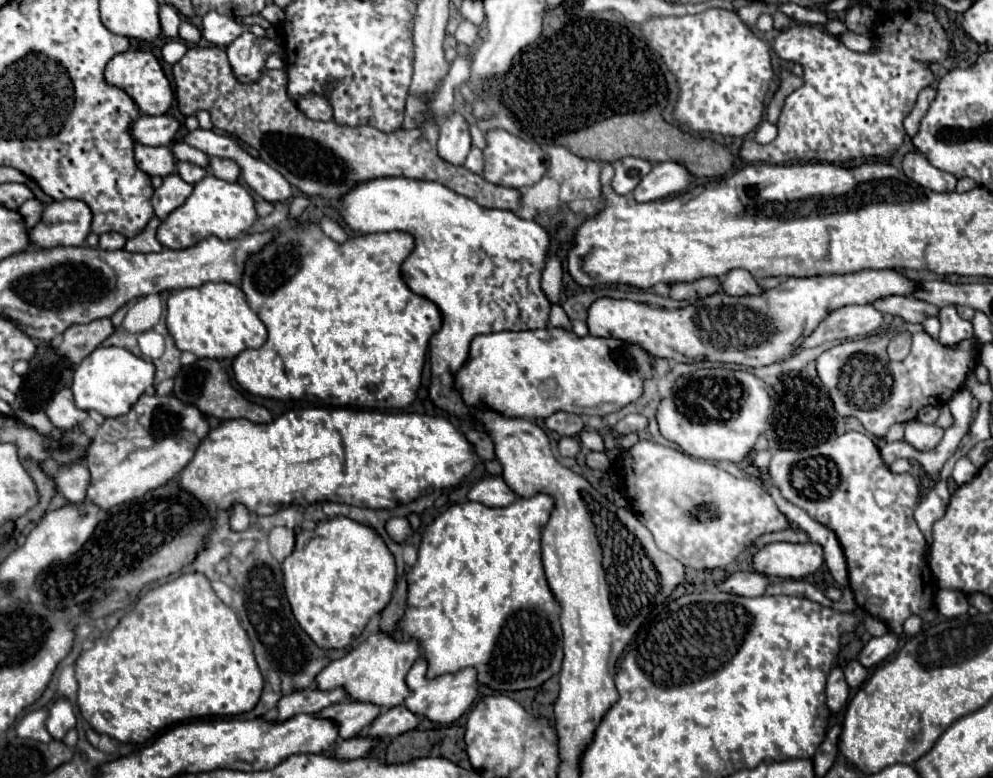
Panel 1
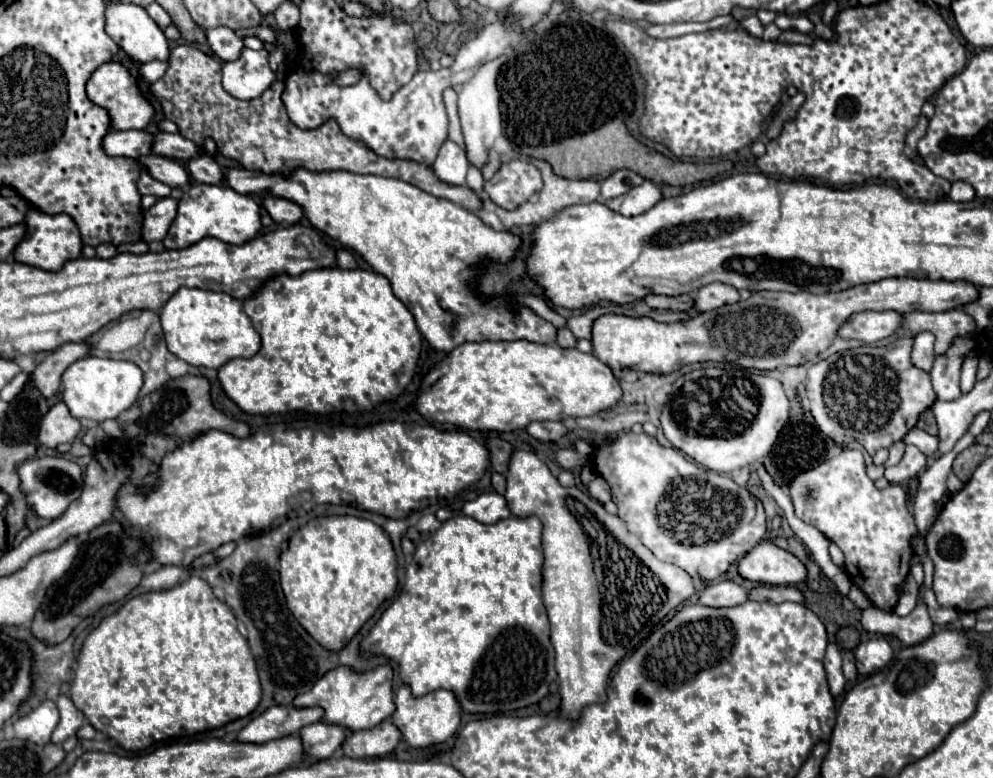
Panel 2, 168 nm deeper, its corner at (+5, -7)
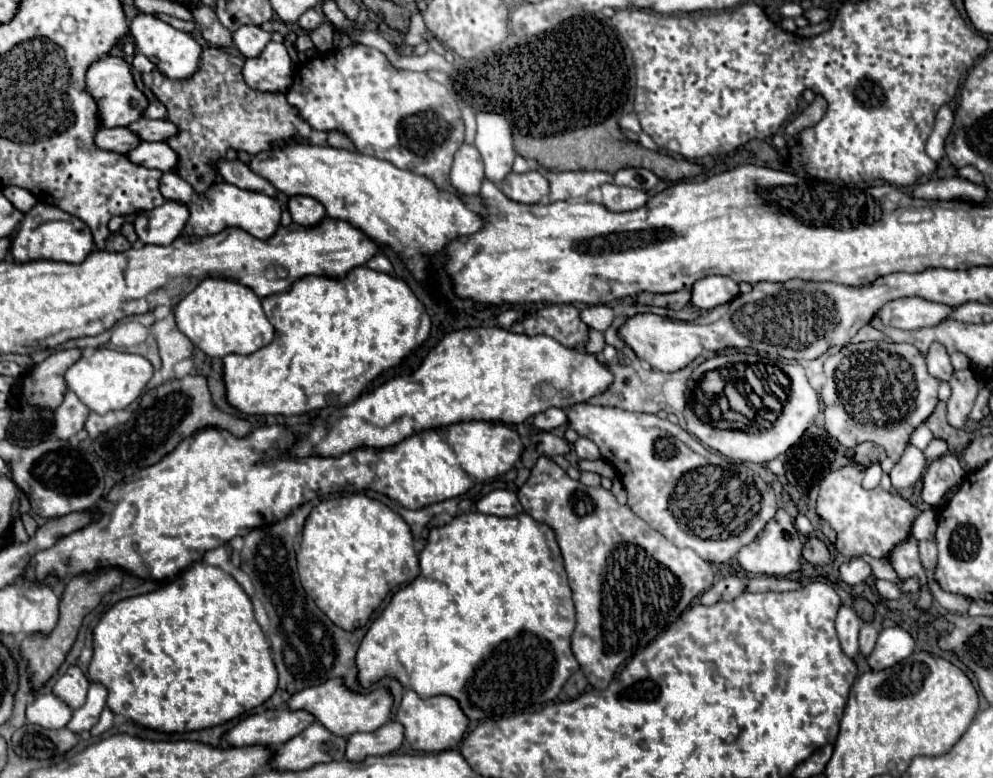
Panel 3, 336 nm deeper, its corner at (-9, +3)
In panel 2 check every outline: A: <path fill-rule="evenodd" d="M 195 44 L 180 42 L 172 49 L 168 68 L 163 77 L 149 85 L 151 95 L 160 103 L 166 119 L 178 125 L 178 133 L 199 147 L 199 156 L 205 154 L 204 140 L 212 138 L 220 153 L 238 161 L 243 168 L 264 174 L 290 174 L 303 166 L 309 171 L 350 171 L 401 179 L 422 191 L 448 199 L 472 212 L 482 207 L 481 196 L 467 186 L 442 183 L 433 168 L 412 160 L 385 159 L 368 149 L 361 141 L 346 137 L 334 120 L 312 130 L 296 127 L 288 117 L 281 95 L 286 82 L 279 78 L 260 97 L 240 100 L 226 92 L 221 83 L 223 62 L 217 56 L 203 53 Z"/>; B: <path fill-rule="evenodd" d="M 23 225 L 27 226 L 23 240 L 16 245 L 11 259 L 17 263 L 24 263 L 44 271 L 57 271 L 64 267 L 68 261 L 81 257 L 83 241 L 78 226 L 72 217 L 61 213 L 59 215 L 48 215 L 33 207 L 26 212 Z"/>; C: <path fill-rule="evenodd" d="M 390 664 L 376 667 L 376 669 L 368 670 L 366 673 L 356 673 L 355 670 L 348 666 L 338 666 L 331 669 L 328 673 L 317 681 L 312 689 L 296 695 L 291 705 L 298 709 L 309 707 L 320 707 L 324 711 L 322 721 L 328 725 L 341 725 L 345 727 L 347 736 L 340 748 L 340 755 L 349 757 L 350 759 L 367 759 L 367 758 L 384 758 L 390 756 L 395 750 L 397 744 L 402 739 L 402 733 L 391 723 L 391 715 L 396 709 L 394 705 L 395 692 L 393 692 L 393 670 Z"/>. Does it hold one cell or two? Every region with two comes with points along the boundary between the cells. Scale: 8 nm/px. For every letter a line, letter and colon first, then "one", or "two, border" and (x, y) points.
A: one
B: one
C: two, border (389, 719), (381, 720), (372, 728), (348, 731)

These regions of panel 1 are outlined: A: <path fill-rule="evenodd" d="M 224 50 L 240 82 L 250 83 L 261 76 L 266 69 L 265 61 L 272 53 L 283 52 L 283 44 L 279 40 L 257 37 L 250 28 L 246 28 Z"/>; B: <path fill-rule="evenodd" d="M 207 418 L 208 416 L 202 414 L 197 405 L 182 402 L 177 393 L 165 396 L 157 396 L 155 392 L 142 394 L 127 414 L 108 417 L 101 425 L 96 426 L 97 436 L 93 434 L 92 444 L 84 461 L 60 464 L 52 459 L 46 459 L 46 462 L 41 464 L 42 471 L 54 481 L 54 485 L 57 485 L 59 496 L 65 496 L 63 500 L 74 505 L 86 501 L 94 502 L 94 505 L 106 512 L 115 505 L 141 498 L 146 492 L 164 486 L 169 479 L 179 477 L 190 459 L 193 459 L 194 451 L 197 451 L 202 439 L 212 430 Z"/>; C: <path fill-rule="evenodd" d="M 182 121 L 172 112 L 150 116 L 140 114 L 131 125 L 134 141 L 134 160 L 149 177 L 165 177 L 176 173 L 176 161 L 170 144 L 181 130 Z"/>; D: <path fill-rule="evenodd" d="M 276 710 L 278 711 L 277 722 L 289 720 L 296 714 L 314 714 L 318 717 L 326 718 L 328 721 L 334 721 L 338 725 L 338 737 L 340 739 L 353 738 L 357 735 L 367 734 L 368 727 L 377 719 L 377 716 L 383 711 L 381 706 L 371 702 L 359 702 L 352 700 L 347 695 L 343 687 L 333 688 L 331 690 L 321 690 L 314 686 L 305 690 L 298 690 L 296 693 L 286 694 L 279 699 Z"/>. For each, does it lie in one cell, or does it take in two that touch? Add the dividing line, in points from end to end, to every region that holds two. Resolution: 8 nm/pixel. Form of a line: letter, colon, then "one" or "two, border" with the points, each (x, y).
A: one
B: two, border (84, 460), (89, 471), (89, 485), (85, 495), (86, 500)
C: two, border (134, 142), (139, 141), (147, 145), (166, 145), (169, 147)
D: two, border (347, 696), (342, 701), (327, 705), (318, 714)

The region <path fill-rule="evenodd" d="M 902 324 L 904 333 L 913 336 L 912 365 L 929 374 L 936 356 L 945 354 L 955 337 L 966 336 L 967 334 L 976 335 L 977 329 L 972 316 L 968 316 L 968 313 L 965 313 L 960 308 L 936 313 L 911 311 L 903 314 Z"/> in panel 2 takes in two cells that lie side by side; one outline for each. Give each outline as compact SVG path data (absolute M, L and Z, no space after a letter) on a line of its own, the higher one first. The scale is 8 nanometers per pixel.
M962 309L944 312L911 311L903 314L903 331L909 336L929 332L935 337L935 353L945 354L955 337L976 335L976 323Z
M922 332L913 336L911 361L914 367L930 374L936 356L935 337L933 337L933 333Z

